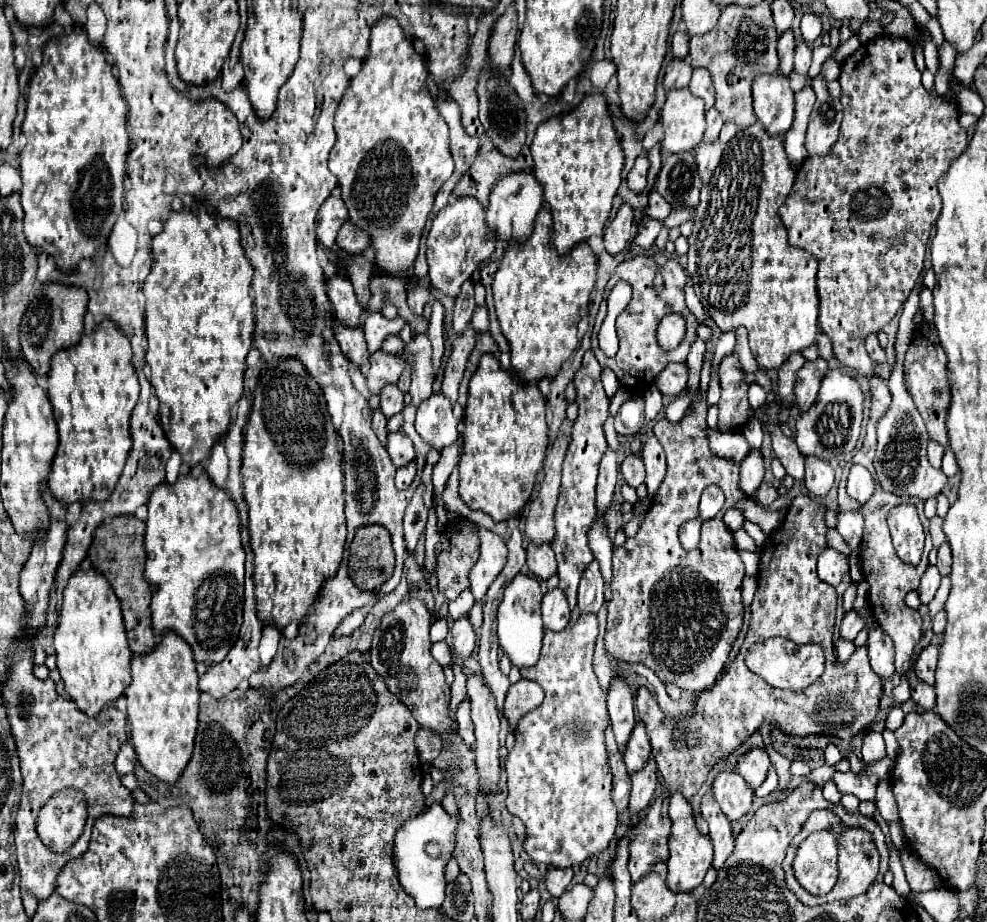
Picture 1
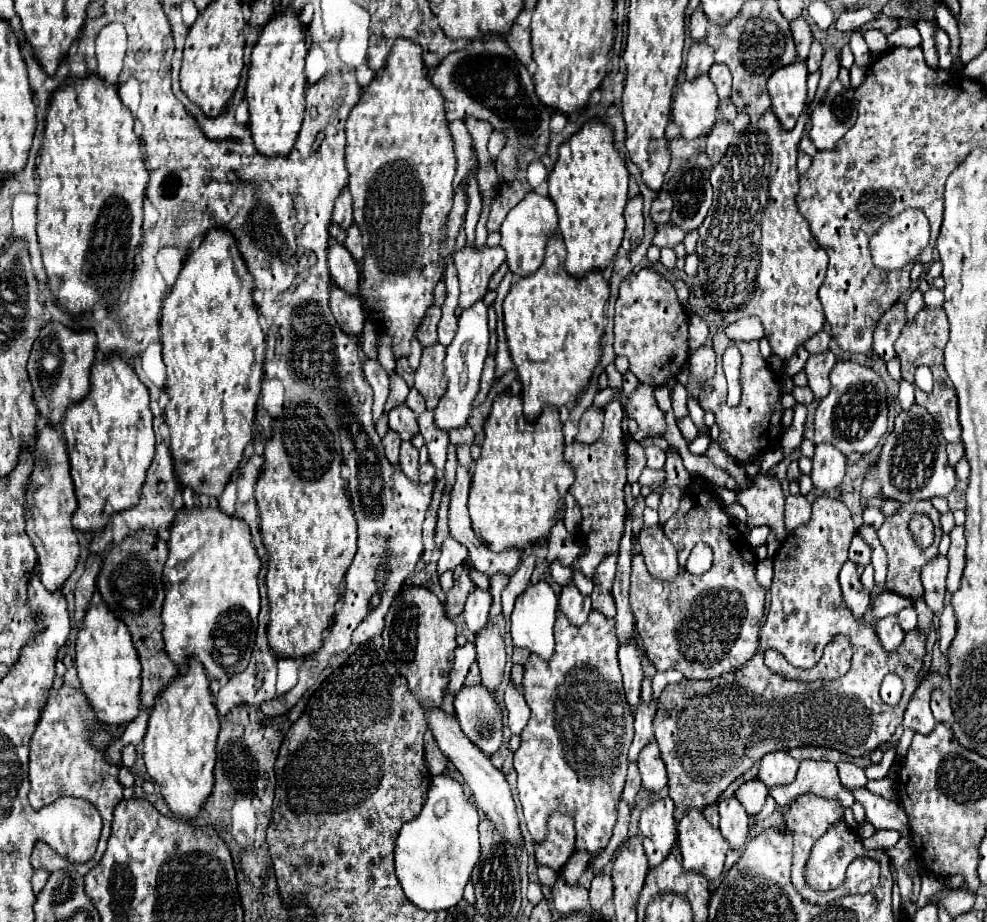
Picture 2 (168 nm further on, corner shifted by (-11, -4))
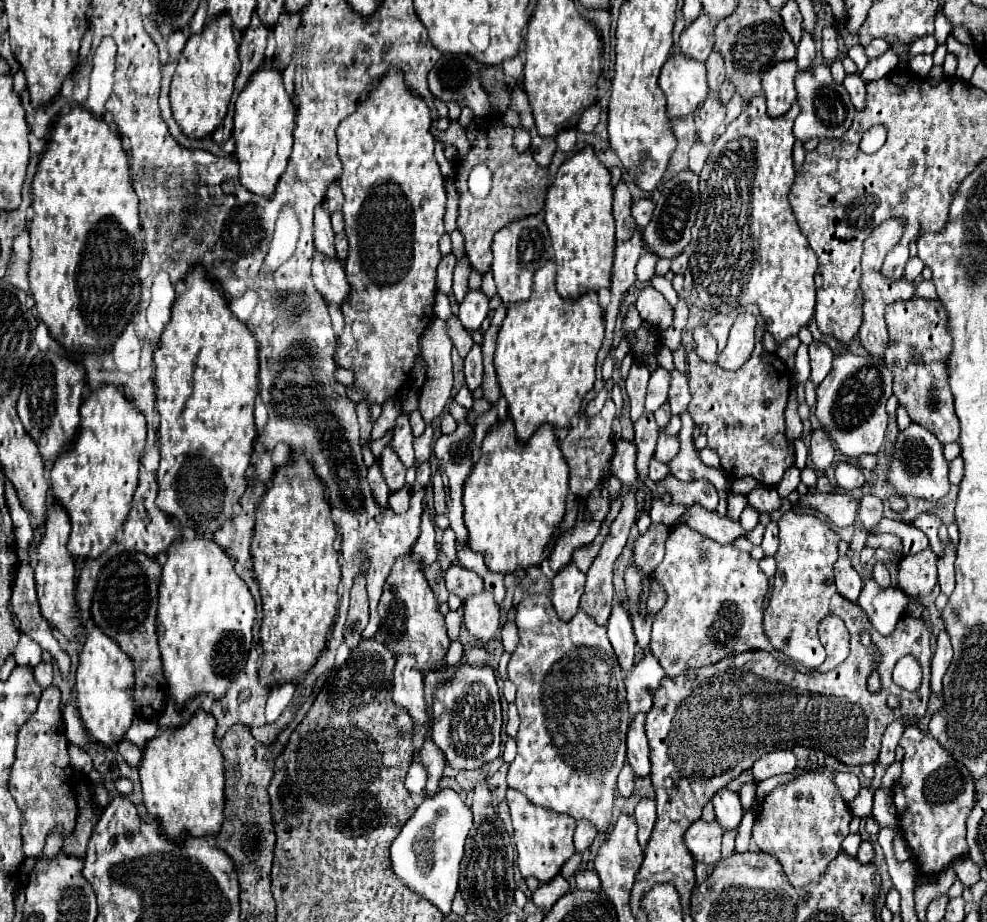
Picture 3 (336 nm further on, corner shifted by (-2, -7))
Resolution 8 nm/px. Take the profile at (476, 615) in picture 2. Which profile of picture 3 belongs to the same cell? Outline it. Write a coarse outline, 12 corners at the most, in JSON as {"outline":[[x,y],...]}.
{"outline":[[452,563],[444,581],[462,601],[484,591],[484,581],[472,569]]}

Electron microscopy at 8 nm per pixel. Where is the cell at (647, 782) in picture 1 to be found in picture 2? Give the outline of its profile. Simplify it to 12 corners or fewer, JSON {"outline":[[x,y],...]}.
{"outline":[[655,740],[643,748],[639,762],[643,788],[667,786],[665,764]]}

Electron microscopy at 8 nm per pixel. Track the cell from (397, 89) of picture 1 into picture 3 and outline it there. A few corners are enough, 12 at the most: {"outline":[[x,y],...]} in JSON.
{"outline":[[388,71],[336,129],[356,405],[408,383],[446,189]]}

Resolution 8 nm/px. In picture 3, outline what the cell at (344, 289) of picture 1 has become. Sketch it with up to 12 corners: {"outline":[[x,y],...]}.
{"outline":[[324,205],[314,209],[314,243],[334,255],[334,231]]}

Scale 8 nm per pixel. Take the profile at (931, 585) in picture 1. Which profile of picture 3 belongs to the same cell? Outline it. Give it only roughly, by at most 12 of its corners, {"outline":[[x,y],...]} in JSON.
{"outline":[[930,547],[898,563],[896,589],[928,597],[938,557]]}

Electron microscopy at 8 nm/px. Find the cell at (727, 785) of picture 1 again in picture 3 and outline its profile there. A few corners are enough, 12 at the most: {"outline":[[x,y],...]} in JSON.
{"outline":[[754,783],[740,789],[740,801],[744,809],[754,805]]}

